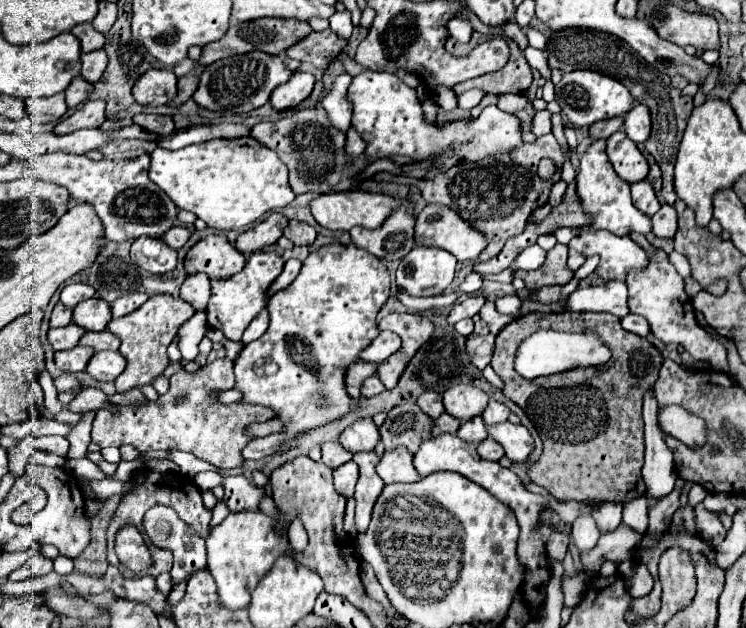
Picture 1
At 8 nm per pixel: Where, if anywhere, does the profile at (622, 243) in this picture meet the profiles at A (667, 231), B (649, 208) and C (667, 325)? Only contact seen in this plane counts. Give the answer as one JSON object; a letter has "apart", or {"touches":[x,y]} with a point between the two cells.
{"A":"apart","B":"apart","C":{"touches":[637,268]}}

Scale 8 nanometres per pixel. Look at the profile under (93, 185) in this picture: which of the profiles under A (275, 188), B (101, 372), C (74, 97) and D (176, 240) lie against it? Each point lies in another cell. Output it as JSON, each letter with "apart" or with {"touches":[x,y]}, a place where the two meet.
{"A":{"touches":[159,187]},"B":"apart","C":"apart","D":{"touches":[168,229]}}

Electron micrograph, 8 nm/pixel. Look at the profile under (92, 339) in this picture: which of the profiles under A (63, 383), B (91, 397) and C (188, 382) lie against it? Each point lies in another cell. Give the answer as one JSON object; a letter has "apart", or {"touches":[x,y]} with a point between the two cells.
{"A":"apart","B":"apart","C":"apart"}

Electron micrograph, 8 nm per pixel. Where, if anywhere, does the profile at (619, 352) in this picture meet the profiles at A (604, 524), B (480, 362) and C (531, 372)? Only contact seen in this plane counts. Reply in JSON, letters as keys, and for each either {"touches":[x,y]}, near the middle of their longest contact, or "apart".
{"A":{"touches":[612,502]},"B":{"touches":[493,350]},"C":{"touches":[566,371]}}

